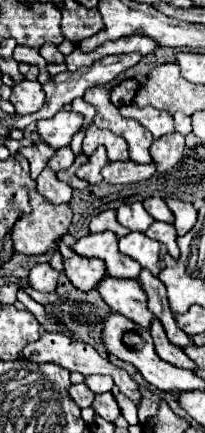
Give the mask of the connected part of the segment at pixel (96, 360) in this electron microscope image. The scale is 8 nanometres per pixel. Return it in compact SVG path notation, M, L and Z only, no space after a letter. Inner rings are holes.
M44 332L38 342L32 342L32 344L28 344L28 346L22 350L22 356L24 356L26 360L30 360L30 362L40 362L40 364L42 364L42 362L54 362L54 364L58 364L58 366L62 366L62 368L66 368L66 370L70 370L70 372L80 372L80 374L84 374L84 376L90 376L90 374L108 374L108 376L114 378L114 384L120 388L120 392L122 392L124 396L128 396L134 404L138 404L140 398L142 398L140 392L138 392L138 384L128 376L126 370L110 364L110 362L108 362L106 358L102 358L94 348L88 348L88 344L84 344L84 342L80 342L80 340L72 340L72 338L64 336L64 334Z

